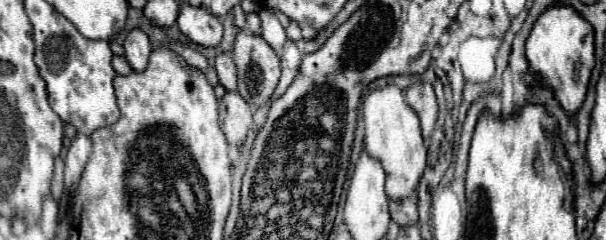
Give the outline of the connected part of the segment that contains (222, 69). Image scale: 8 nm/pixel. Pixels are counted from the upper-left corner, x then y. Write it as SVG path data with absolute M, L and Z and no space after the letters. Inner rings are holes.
M220 53L214 61L214 69L218 73L220 85L226 91L236 91L236 65L230 53Z

